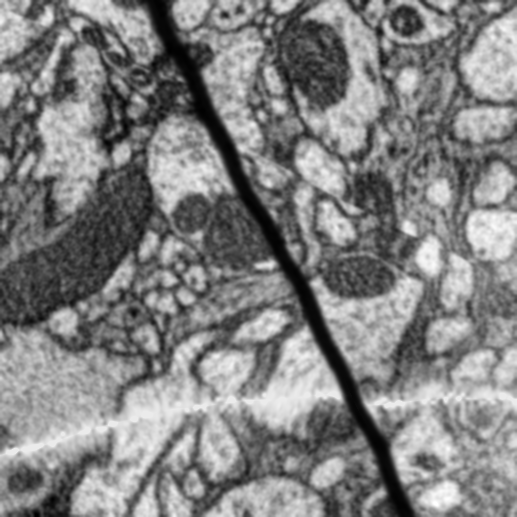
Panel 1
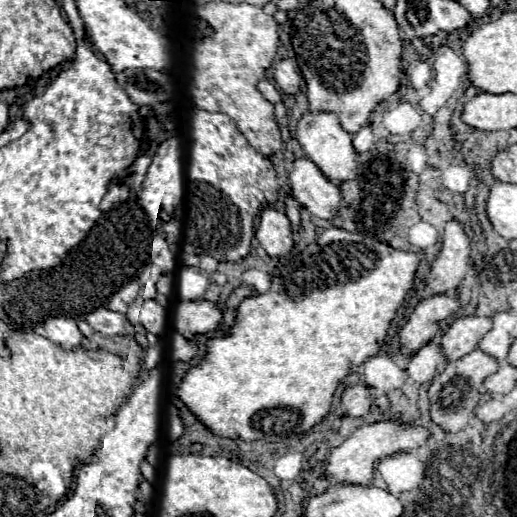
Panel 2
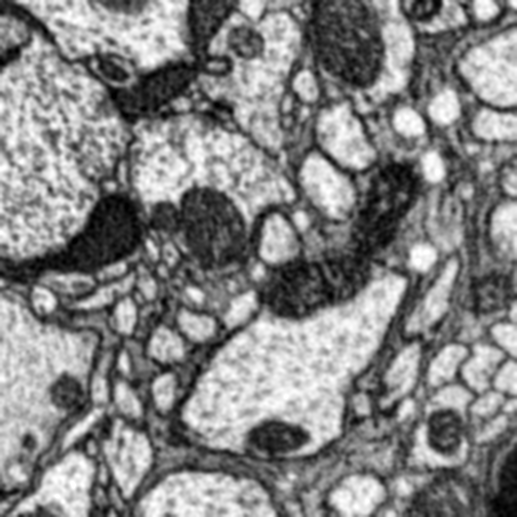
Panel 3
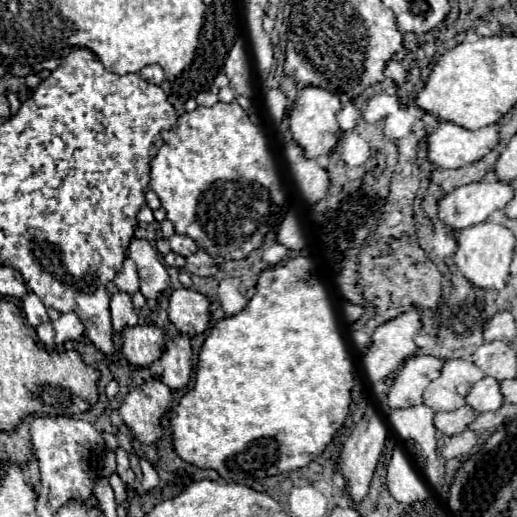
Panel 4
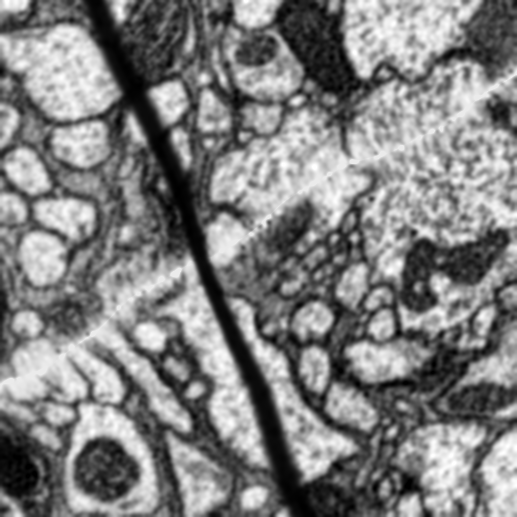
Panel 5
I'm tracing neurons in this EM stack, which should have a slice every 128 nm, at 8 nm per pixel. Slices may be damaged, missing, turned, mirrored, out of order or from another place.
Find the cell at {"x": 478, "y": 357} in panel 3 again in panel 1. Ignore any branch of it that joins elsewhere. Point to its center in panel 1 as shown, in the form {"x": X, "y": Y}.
{"x": 515, "y": 361}

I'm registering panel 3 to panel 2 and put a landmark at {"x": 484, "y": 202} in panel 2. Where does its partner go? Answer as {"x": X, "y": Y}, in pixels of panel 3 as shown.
{"x": 500, "y": 211}

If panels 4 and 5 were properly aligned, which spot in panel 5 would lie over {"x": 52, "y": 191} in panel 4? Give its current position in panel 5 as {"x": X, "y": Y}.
{"x": 463, "y": 214}

